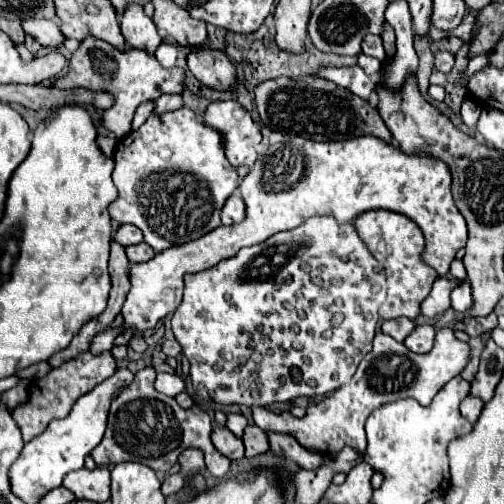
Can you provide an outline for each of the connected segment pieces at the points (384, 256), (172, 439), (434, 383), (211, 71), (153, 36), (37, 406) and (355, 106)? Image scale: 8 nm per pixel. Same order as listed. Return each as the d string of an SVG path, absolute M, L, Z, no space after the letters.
M372 210L360 214L354 220L354 228L372 256L384 266L384 272L388 276L388 298L380 308L380 318L390 320L406 316L414 320L420 314L420 302L430 294L432 282L438 278L436 270L420 260L420 252L424 246L420 228L406 216L388 210Z
M144 368L136 374L134 382L128 390L124 390L110 408L108 416L108 428L104 434L104 440L92 450L92 458L98 466L106 466L108 462L120 464L120 462L140 462L144 466L150 466L154 472L168 472L178 456L186 448L198 448L206 456L206 468L212 476L226 476L230 470L230 460L220 454L212 440L212 420L210 416L200 408L180 408L178 402L166 394L160 394L154 388L156 372L154 368Z
M452 328L436 330L434 348L428 354L414 354L404 344L392 340L390 336L376 334L372 350L362 358L356 370L356 378L338 388L332 396L324 398L322 402L308 406L304 418L294 418L290 412L270 412L266 408L252 408L254 424L264 432L282 432L294 436L300 446L306 450L314 450L326 456L336 456L344 446L350 446L364 454L366 450L366 432L364 422L366 418L384 404L414 398L428 406L436 392L454 376L458 376L470 358L470 346L454 336Z
M198 48L188 54L190 72L208 88L226 92L236 88L236 66L220 50Z
M130 4L122 16L122 34L128 42L128 46L142 50L146 54L154 54L156 48L162 44L160 34L156 32L156 26L150 16L146 16L144 8L138 4Z
M110 350L106 352L100 352L100 354L92 354L92 352L84 352L80 354L78 358L62 364L60 368L52 368L48 376L40 378L34 382L32 390L30 390L30 398L28 398L28 404L22 404L20 408L14 408L12 412L12 418L14 422L20 426L22 430L22 436L24 436L24 442L30 442L32 438L36 438L38 434L42 434L48 426L50 420L54 418L64 418L72 404L84 396L86 392L90 392L94 386L98 386L104 378L112 376L116 370L116 360L112 356Z
M284 76L276 80L266 80L258 84L256 106L262 122L276 132L282 132L288 138L302 136L310 140L348 140L360 138L360 134L376 136L384 142L392 142L390 130L378 114L378 108L370 106L366 100L354 96L350 90L336 86L330 80L316 76L302 76L300 80L288 80Z

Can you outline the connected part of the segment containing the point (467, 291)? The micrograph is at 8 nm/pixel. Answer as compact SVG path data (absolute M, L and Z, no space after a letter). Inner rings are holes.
M464 278L458 282L456 290L452 290L452 308L458 312L464 312L470 306L472 306L472 288L468 278Z

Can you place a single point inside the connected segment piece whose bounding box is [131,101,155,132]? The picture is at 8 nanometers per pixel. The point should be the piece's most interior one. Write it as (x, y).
(143, 112)

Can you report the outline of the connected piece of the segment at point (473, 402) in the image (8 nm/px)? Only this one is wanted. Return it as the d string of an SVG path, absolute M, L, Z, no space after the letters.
M468 396L468 398L462 400L462 404L460 404L460 412L462 412L462 416L468 418L472 424L480 418L482 408L484 408L484 402L482 402L480 398L476 398L476 396Z

